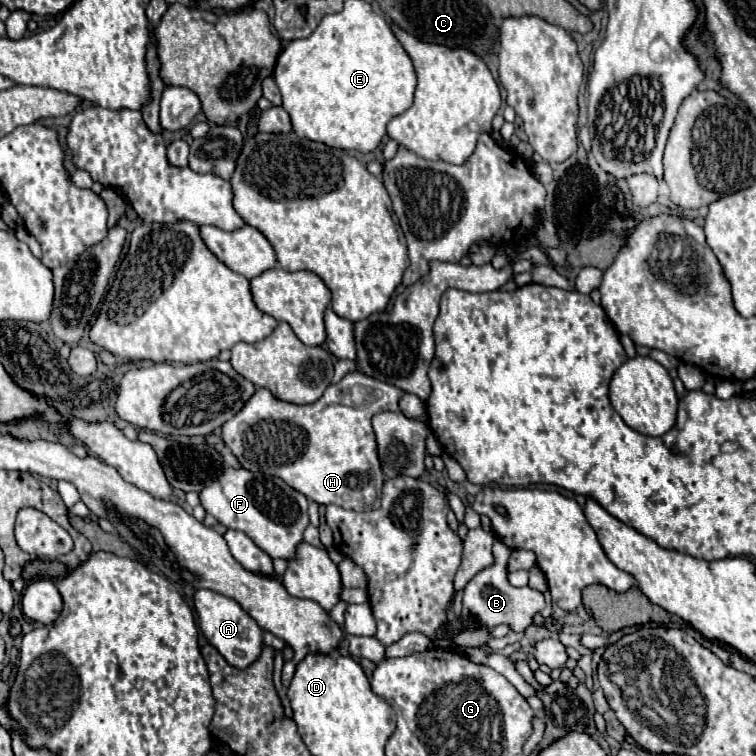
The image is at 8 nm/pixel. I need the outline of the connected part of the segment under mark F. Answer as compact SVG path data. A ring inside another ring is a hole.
M229 468L215 480L215 484L201 490L201 506L207 514L215 516L221 524L233 530L241 530L255 544L265 550L271 558L293 560L297 546L303 540L303 530L309 526L307 500L301 492L293 490L279 478L271 478L259 472L249 472L245 468Z

